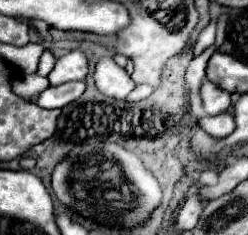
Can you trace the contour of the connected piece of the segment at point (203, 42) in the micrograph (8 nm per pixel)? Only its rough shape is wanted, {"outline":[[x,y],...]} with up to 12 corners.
{"outline":[[211,20],[199,35],[193,50],[200,55],[215,42],[216,24]]}

